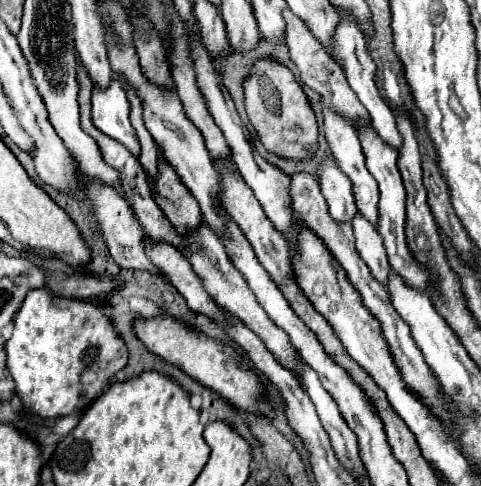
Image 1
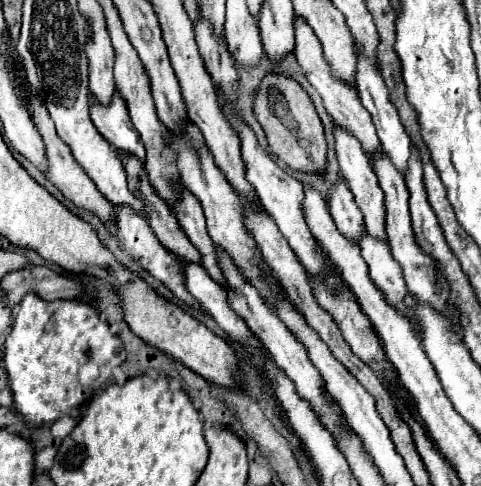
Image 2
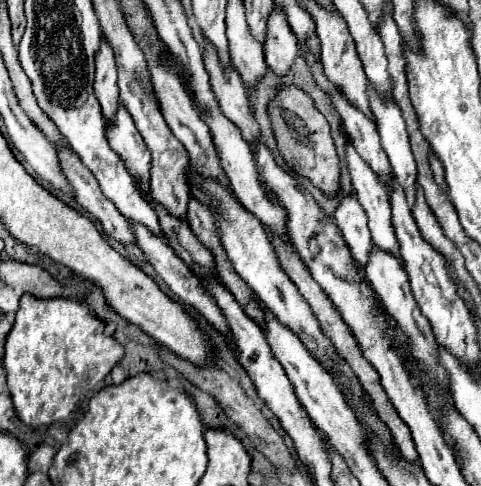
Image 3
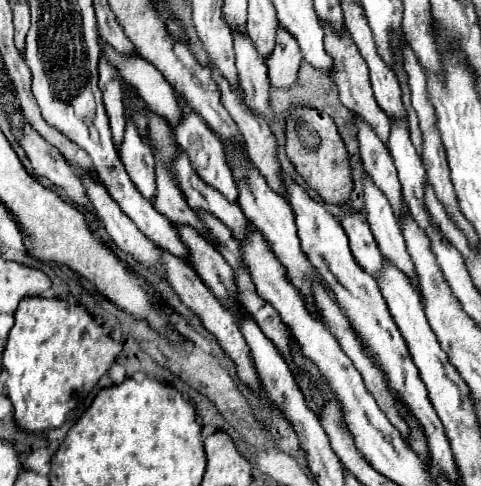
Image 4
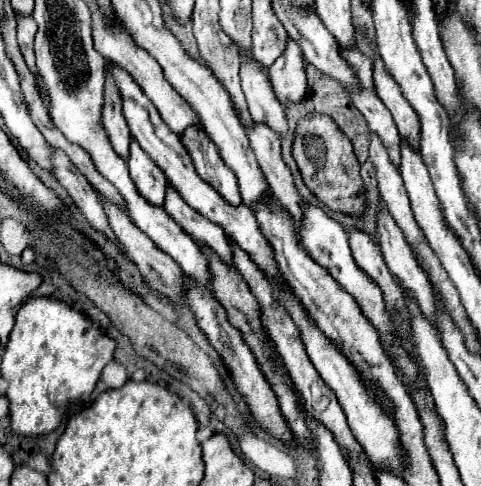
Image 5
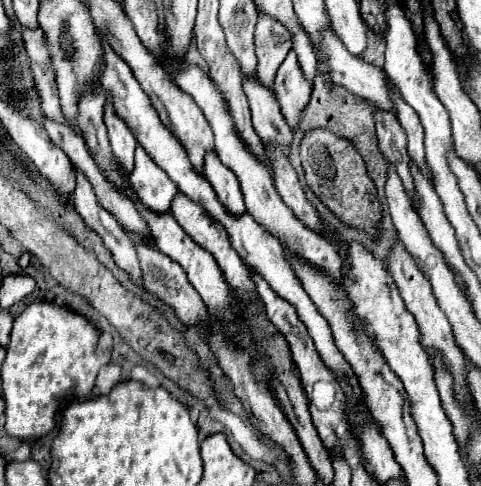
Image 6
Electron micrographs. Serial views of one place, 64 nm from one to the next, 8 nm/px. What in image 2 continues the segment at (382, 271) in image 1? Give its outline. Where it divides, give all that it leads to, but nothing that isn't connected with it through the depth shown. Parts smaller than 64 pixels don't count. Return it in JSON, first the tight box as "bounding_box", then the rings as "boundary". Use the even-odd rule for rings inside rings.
{"bounding_box":[358,232,408,308],"boundary":[[[364,232],[358,240],[358,246],[362,250],[362,258],[368,264],[372,282],[378,284],[384,296],[388,296],[390,304],[396,304],[396,308],[400,308],[400,296],[408,290],[404,288],[404,280],[400,278],[400,268],[396,268],[396,260],[392,260],[388,252],[388,244]]]}

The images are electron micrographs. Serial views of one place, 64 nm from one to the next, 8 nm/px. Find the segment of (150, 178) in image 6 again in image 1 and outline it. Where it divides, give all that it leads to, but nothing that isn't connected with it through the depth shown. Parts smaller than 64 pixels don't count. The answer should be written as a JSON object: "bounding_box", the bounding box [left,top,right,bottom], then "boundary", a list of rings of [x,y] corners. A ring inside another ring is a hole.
{"bounding_box":[92,76,140,156],"boundary":[[[112,76],[106,88],[92,88],[92,122],[106,136],[124,144],[134,156],[140,154],[140,144],[128,120],[130,102],[124,84],[118,76]]]}

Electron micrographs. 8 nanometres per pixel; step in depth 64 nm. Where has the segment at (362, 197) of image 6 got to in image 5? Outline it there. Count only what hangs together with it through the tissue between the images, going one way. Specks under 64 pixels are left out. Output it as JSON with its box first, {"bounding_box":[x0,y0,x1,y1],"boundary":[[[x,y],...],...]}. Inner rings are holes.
{"bounding_box":[292,114,364,216],"boundary":[[[308,114],[300,120],[294,130],[294,144],[292,156],[300,168],[304,184],[314,192],[314,196],[324,202],[324,206],[358,216],[362,212],[364,198],[362,194],[362,180],[358,172],[358,160],[352,152],[350,140],[336,128],[334,120],[324,114]]]}

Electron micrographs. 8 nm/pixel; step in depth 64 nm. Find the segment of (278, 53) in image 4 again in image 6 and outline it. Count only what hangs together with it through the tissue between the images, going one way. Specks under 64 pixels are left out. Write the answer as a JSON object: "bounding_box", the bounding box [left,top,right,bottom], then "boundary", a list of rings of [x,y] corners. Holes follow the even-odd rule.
{"bounding_box":[274,52,312,128],"boundary":[[[288,52],[274,76],[274,94],[290,128],[298,124],[302,108],[308,104],[312,86],[306,80],[294,52]]]}

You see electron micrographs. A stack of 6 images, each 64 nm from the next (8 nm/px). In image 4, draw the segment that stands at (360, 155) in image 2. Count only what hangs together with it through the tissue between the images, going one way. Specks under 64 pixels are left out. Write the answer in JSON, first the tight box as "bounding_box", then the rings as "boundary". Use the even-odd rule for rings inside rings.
{"bounding_box":[362,170,416,286],"boundary":[[[366,170],[362,176],[362,192],[364,192],[364,206],[366,206],[370,230],[374,232],[374,238],[382,256],[392,260],[392,264],[396,264],[416,286],[416,276],[412,276],[412,262],[408,260],[404,238],[400,236],[400,226],[396,224],[398,218],[396,214],[392,214],[392,206],[388,198],[372,182]]]}

